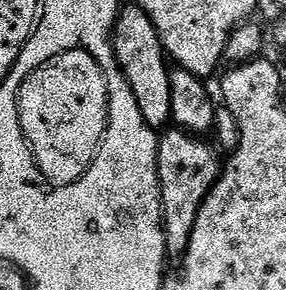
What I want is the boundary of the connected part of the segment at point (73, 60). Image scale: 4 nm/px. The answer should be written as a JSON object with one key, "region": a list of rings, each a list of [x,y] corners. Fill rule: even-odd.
{"region":[[[75,49],[69,53],[58,55],[52,61],[47,61],[41,69],[36,69],[32,72],[23,83],[16,94],[16,105],[20,109],[20,126],[24,132],[24,137],[28,140],[29,147],[32,148],[32,158],[36,161],[36,166],[39,167],[40,173],[43,175],[45,182],[49,186],[57,185],[73,185],[78,179],[82,179],[82,175],[92,165],[92,160],[95,159],[97,151],[100,149],[100,144],[104,142],[104,133],[108,129],[108,99],[110,96],[110,79],[104,74],[104,69],[94,59],[94,55],[90,55],[85,49]],[[36,112],[36,117],[27,117],[27,113]]]}

